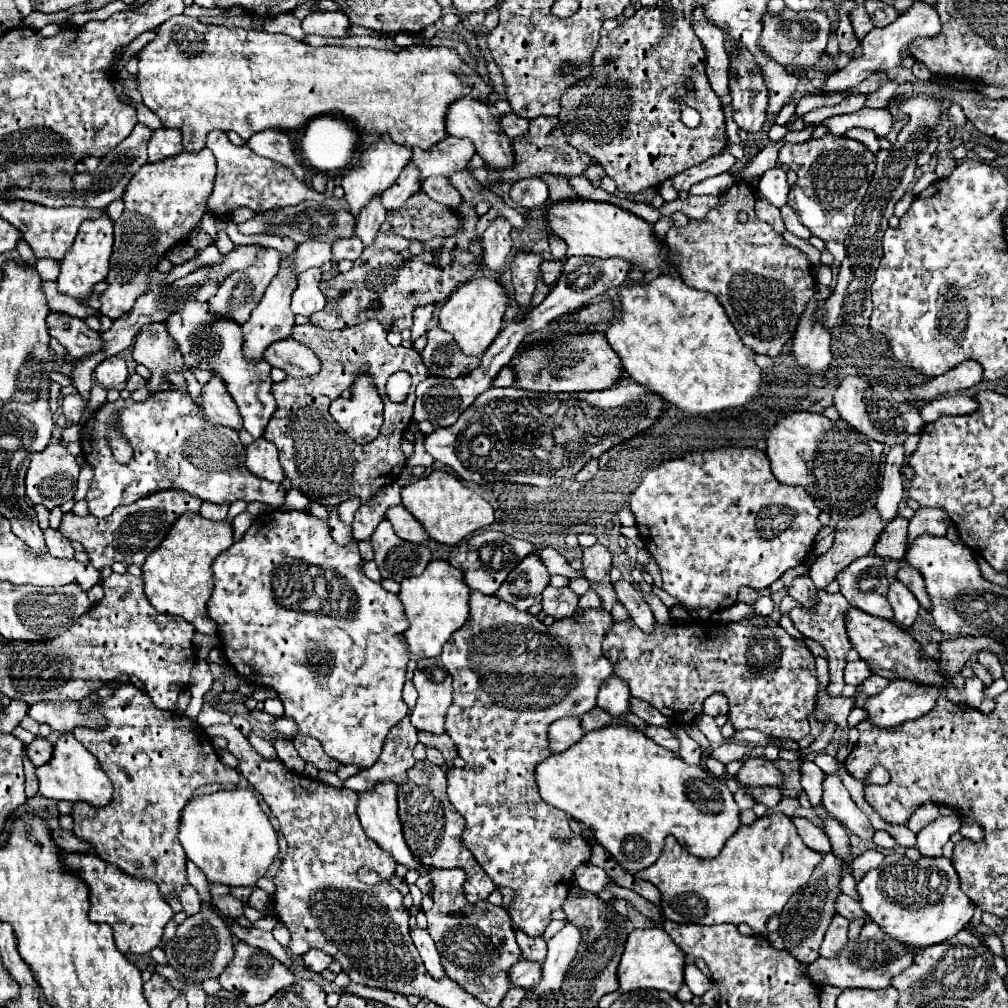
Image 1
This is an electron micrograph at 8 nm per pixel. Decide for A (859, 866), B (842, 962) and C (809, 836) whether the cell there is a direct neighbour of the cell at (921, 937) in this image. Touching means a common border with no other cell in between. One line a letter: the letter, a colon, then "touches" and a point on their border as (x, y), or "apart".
A: touches (872, 868)
B: touches (890, 937)
C: apart

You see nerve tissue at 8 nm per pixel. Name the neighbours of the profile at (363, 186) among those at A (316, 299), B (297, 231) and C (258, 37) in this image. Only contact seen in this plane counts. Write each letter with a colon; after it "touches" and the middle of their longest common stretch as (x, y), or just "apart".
A: apart
B: touches (349, 206)
C: touches (394, 141)

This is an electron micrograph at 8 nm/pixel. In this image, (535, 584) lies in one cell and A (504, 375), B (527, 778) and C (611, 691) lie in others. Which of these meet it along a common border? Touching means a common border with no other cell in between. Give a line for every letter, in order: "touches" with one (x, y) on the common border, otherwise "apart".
A: apart
B: touches (509, 604)
C: apart

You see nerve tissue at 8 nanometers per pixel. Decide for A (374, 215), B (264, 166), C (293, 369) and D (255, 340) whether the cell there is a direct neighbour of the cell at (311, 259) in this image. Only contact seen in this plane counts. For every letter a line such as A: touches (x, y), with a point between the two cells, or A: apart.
A: apart
B: apart
C: apart
D: touches (293, 264)

